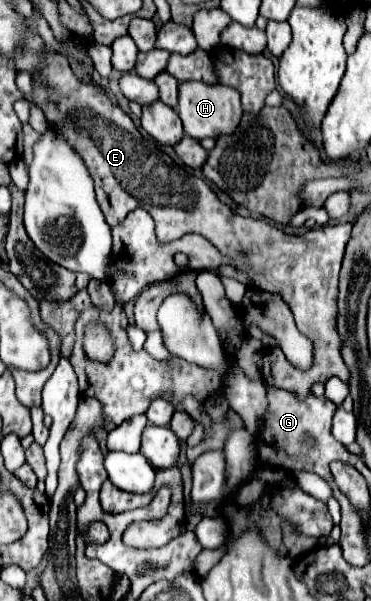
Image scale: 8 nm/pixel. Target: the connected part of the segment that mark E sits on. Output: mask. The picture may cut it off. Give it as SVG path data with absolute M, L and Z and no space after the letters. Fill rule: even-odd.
M47 52L41 68L33 72L31 102L43 110L47 122L51 122L79 152L95 182L99 202L105 204L105 198L109 202L113 222L123 220L123 216L135 208L145 208L155 220L155 234L161 244L173 242L185 234L201 234L231 258L243 252L245 262L239 262L237 268L247 272L253 278L253 284L261 290L283 294L283 300L293 310L297 328L313 342L313 364L311 368L301 370L295 368L279 348L265 352L263 380L269 386L293 392L303 400L311 394L311 386L317 382L325 384L331 376L345 382L349 380L349 370L341 358L341 338L335 330L335 298L339 268L353 220L293 236L283 234L279 228L263 220L233 214L201 178L187 174L155 144L141 144L141 134L133 120L117 126L115 110L121 108L117 104L113 106L109 96L93 82L79 80L71 70L69 60L61 54ZM51 94L57 94L59 98L51 100Z

